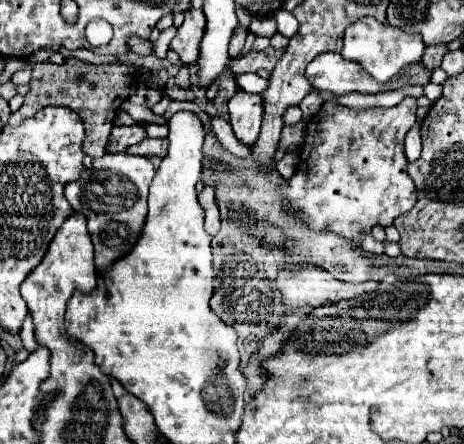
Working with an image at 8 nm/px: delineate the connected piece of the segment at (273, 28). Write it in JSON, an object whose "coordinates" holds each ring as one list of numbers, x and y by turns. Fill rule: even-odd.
{"coordinates":[[253,16,249,30,258,37,270,38,277,32,277,24,274,18]]}

